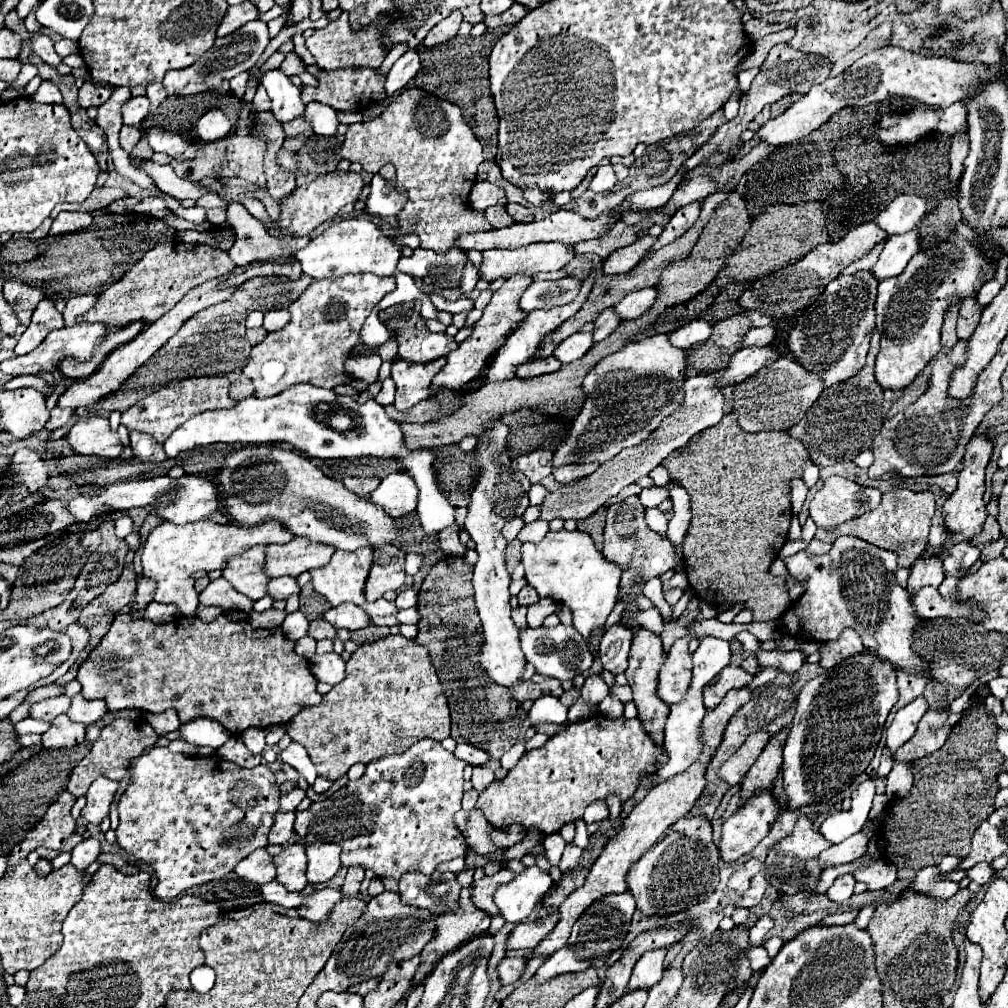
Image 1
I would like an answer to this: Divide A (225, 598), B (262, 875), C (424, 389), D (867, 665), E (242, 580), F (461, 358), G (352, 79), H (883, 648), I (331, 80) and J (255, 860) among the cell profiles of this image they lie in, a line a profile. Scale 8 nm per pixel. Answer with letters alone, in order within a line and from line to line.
A
B J
C
D
E
F
G I
H

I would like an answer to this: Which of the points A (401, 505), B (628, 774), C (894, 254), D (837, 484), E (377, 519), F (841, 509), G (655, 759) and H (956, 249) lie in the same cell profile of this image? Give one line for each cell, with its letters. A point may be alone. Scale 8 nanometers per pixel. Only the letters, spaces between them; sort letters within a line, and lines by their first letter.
A
B G
C
D F
E
H

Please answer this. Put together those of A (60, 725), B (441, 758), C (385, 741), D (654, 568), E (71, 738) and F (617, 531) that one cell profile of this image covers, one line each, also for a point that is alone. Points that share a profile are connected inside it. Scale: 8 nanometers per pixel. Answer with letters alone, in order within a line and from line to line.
A E
B
C
D F

